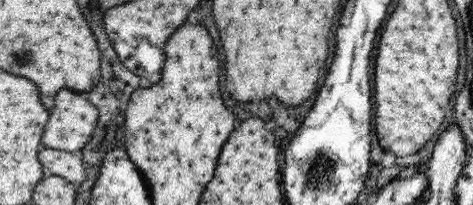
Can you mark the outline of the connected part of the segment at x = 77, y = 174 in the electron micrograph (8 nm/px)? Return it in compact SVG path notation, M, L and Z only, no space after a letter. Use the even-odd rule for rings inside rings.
M43 148L39 150L39 162L51 175L63 177L75 186L86 179L86 168L78 152L61 152Z

